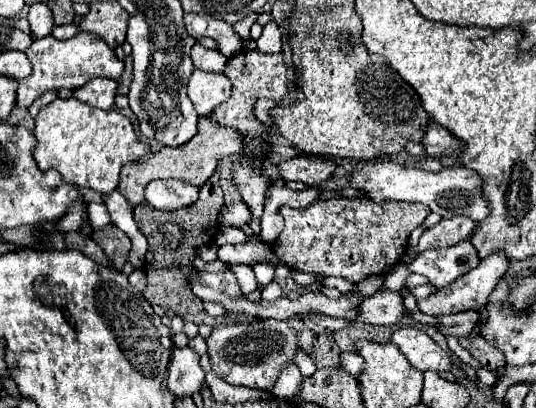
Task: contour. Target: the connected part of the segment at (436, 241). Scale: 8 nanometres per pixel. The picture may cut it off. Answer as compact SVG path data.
M453 216L449 220L441 220L437 226L423 232L423 236L419 240L419 248L409 250L403 258L403 262L411 260L413 256L417 256L419 252L423 252L427 248L447 248L447 246L455 246L457 242L469 240L473 230L475 230L475 222L467 216Z

